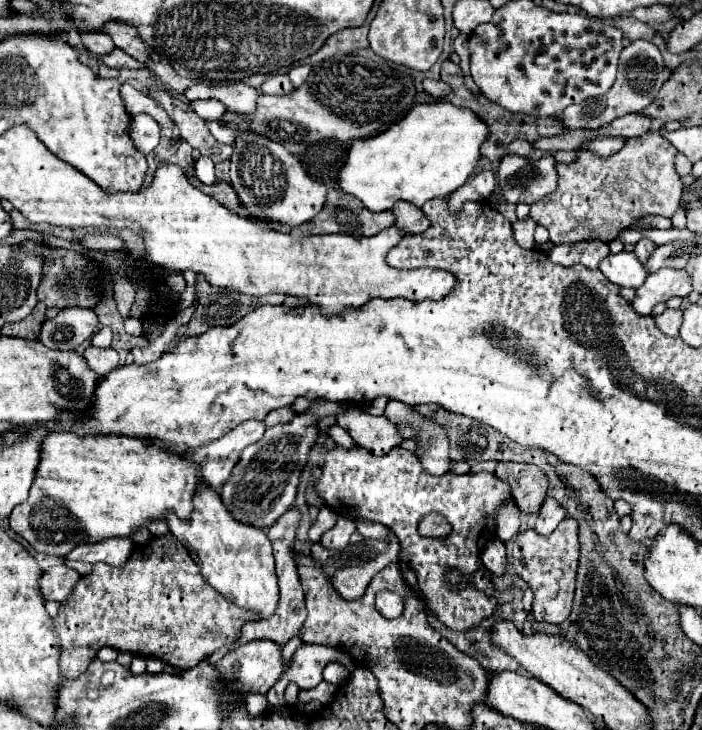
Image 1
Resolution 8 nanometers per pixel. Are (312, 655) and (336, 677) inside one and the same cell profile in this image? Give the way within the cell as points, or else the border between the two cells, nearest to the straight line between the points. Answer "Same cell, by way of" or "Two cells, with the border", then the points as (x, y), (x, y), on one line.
Two cells, with the border (324, 681), (323, 671), (325, 665), (328, 662), (341, 662), (343, 665), (349, 667), (350, 671)

